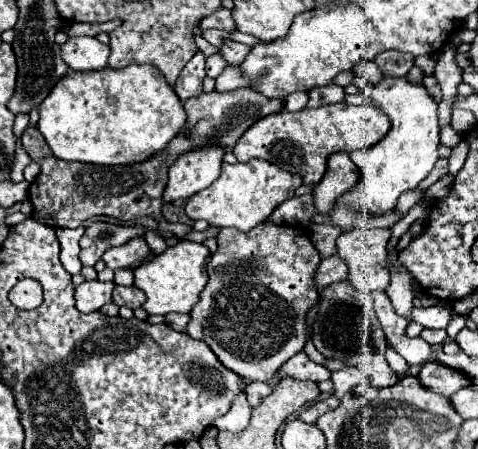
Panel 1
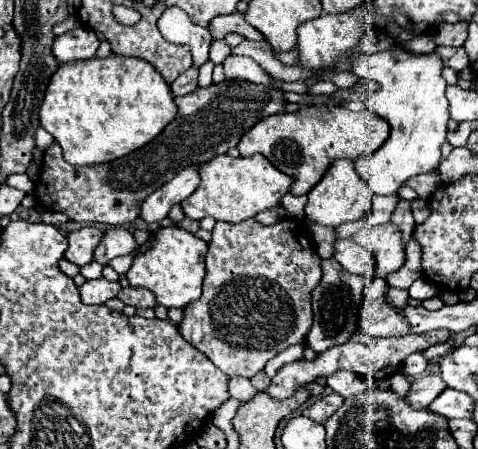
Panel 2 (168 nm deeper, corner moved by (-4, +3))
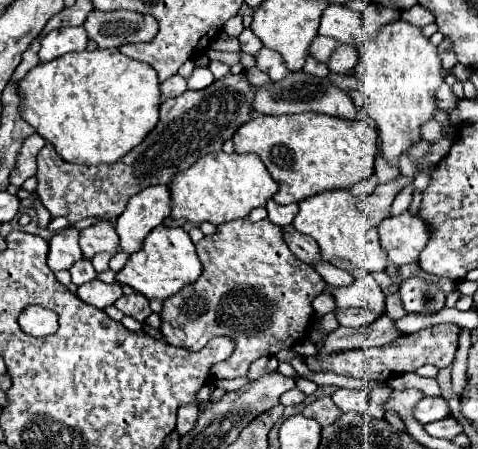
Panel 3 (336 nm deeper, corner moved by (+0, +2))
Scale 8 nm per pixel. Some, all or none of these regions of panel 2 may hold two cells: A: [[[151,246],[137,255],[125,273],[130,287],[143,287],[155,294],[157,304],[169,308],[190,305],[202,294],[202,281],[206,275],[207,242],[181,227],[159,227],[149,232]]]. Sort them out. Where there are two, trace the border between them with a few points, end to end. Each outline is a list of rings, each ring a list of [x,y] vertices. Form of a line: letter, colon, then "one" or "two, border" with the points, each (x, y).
A: one

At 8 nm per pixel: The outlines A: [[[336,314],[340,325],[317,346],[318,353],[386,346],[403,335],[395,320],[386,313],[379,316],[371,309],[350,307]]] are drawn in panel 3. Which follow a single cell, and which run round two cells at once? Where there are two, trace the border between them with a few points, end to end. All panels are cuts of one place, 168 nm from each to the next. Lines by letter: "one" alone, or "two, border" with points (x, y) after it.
A: two, border (380, 316), (367, 326), (355, 328), (339, 325)

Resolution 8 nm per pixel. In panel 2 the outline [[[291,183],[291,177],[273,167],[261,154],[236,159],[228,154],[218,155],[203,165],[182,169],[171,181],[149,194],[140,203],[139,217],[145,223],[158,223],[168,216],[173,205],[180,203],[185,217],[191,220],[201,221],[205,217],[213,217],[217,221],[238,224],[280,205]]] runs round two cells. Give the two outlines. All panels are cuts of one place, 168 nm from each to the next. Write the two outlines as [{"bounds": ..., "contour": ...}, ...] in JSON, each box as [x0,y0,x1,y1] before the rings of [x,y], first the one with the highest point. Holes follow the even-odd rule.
[{"bounds":[180,154,293,224],"contour":[[[228,154],[218,155],[199,166],[199,178],[201,181],[194,193],[180,204],[185,217],[195,221],[213,217],[232,224],[250,220],[259,212],[280,205],[293,183],[291,177],[273,167],[261,154],[236,159]]]},{"bounds":[140,166,200,224],"contour":[[[199,166],[182,169],[171,181],[153,191],[140,203],[140,219],[149,224],[162,221],[173,205],[181,204],[194,193],[200,181]]]}]

